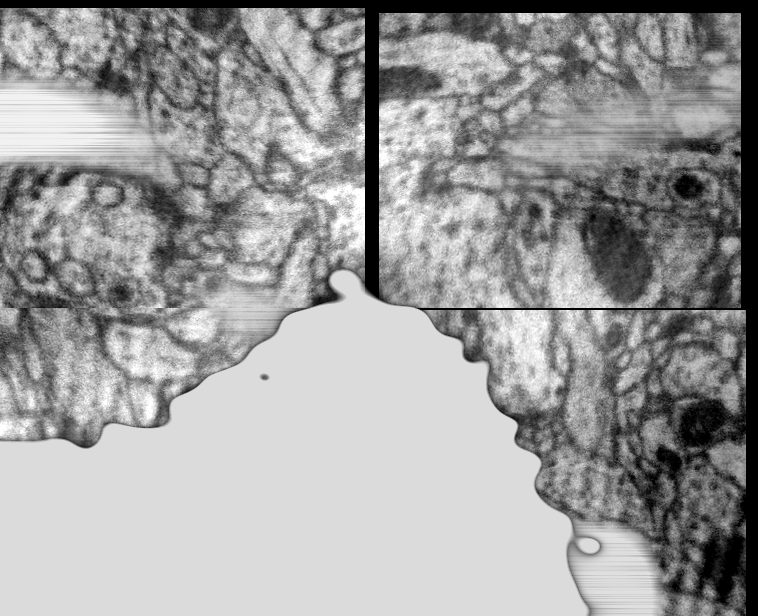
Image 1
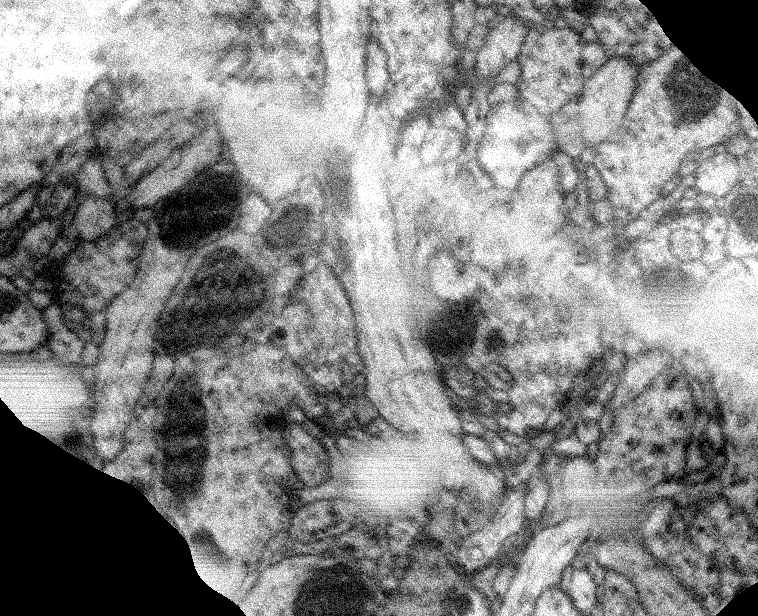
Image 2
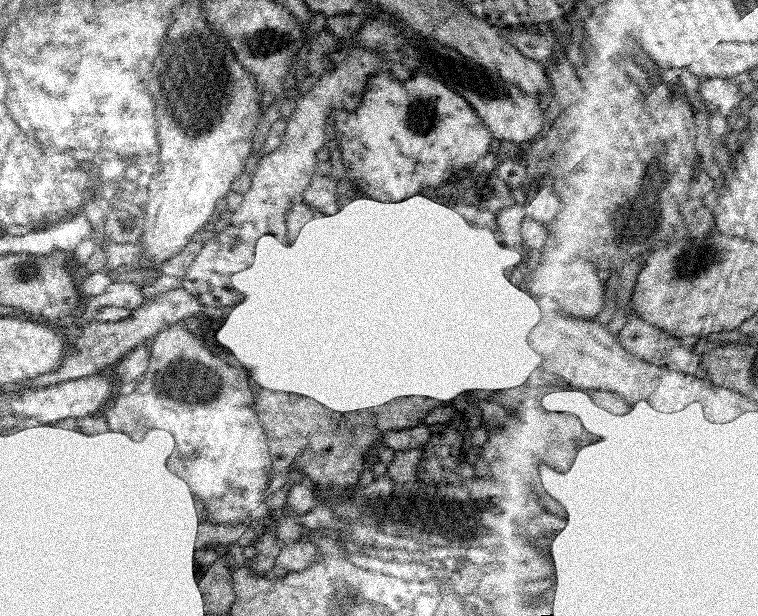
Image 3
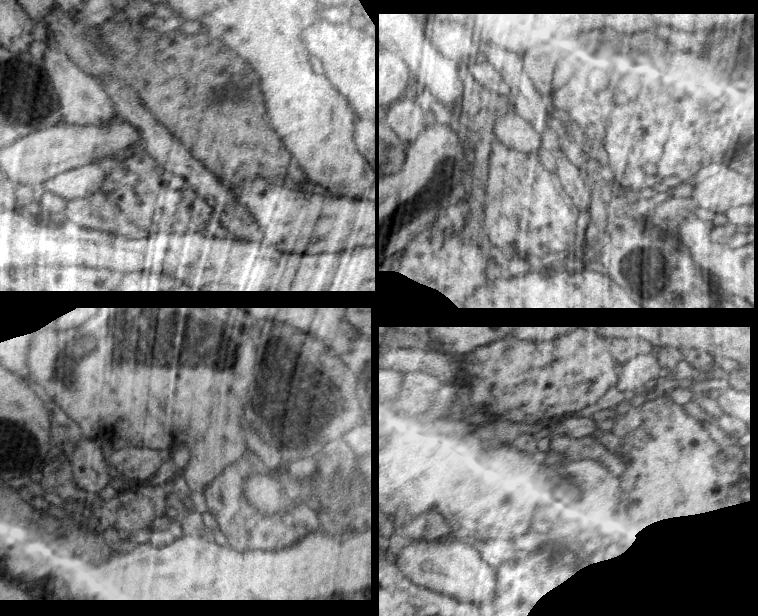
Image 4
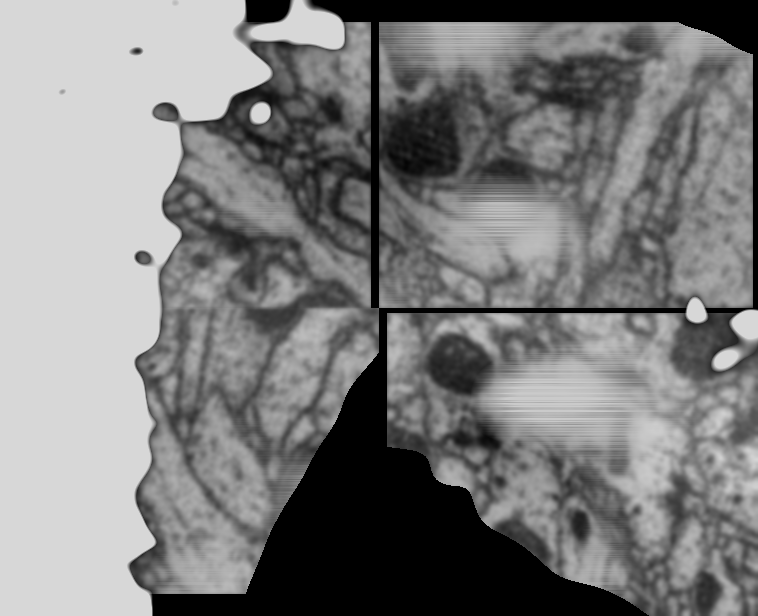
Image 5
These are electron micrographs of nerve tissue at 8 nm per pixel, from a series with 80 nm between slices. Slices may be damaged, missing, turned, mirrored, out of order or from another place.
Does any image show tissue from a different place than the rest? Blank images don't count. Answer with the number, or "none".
3

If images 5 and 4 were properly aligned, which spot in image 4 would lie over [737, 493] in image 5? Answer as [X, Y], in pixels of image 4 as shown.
[513, 412]

